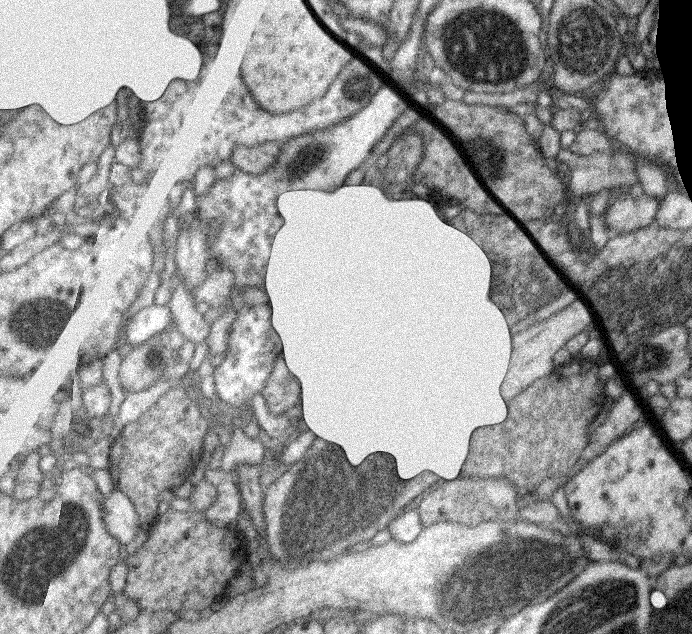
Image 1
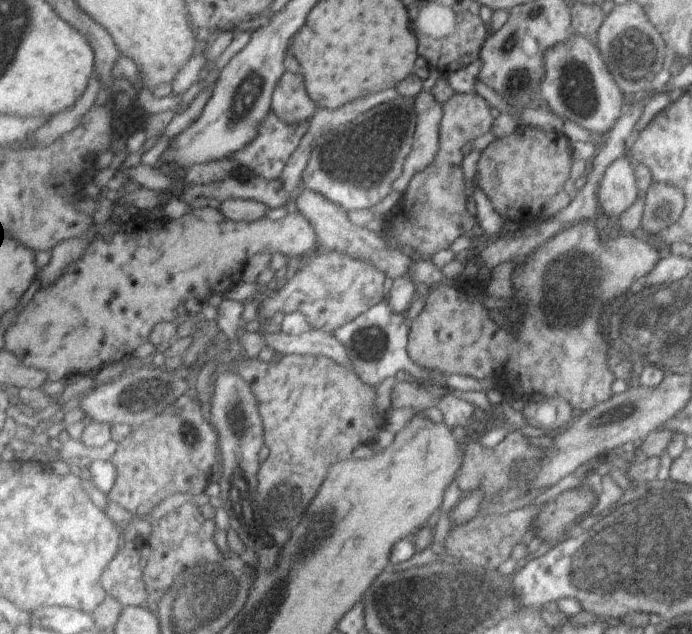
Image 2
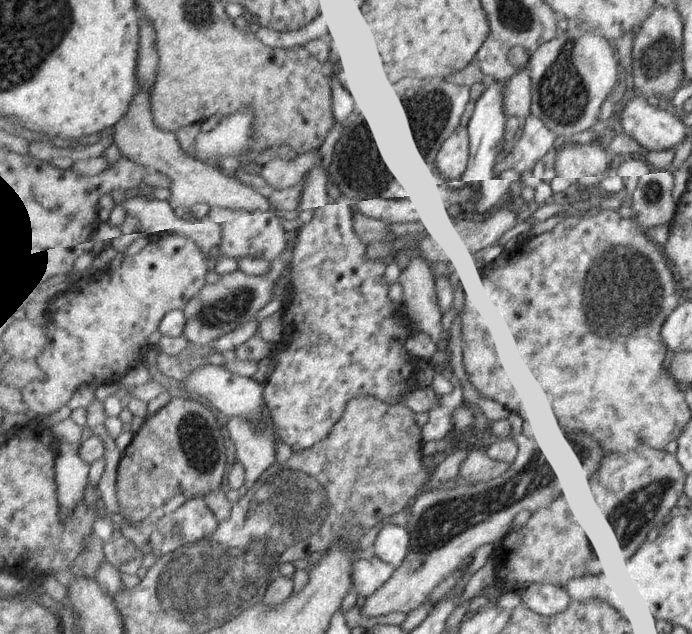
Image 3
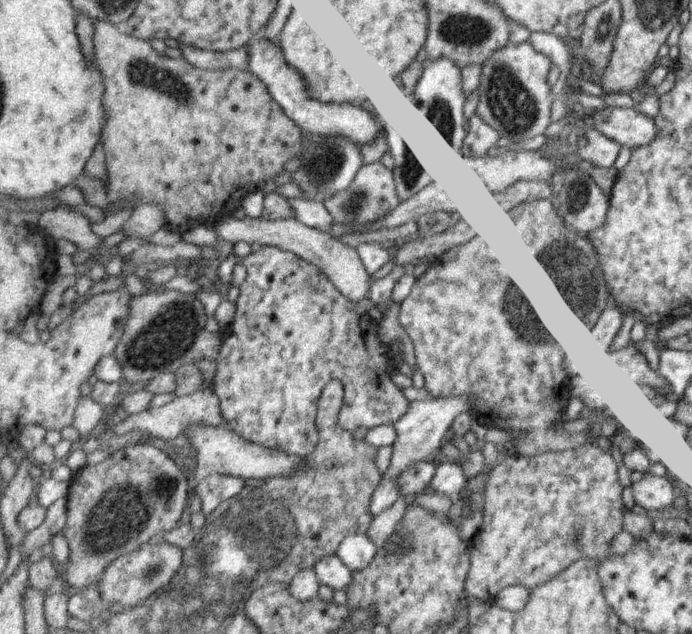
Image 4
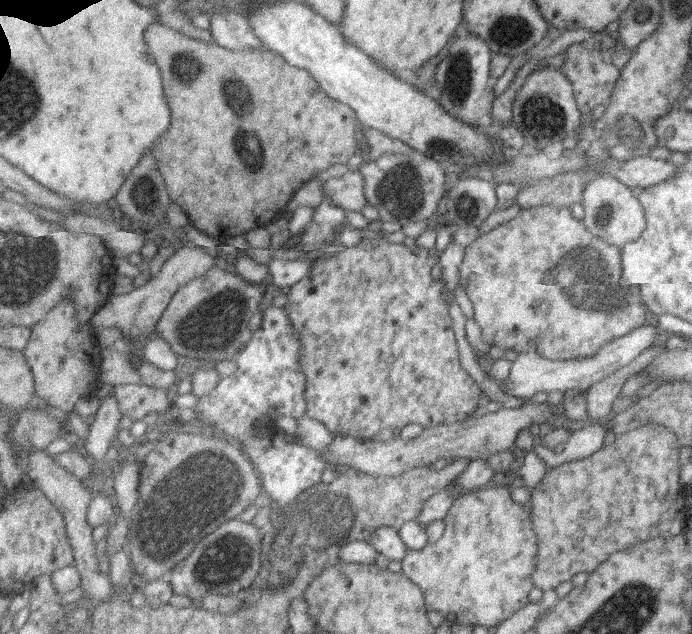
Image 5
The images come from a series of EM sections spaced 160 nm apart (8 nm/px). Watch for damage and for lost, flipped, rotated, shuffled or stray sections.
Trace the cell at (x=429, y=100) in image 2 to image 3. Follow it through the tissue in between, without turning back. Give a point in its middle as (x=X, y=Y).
(x=454, y=158)

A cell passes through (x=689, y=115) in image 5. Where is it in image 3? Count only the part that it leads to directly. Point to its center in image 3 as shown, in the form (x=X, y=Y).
(x=656, y=130)

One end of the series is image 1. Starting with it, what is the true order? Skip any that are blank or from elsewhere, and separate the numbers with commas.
1, 2, 3, 4, 5

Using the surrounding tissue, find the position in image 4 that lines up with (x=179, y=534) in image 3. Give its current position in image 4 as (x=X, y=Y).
(x=147, y=574)

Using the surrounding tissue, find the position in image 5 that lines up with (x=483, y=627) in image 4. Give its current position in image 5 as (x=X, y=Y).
(x=547, y=615)

